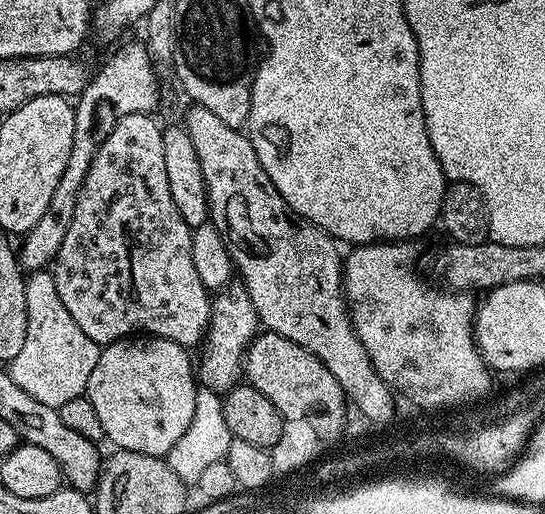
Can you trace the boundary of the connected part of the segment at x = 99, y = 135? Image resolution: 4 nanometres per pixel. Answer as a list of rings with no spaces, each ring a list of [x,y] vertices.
[[[145,44],[126,45],[118,49],[106,63],[91,76],[86,90],[79,93],[74,105],[76,127],[72,131],[72,152],[68,154],[68,164],[64,167],[64,175],[60,175],[60,183],[56,183],[56,191],[48,208],[36,227],[21,238],[22,246],[16,249],[19,265],[26,271],[42,271],[53,266],[60,247],[64,243],[64,235],[68,235],[68,227],[72,227],[72,219],[76,215],[76,199],[80,187],[84,187],[84,179],[88,175],[88,167],[92,167],[92,159],[96,159],[96,151],[112,135],[116,123],[129,113],[153,114],[162,93],[158,90],[159,70],[150,58]]]

